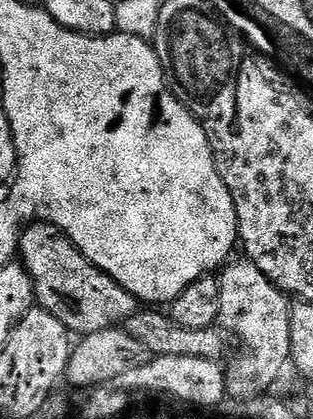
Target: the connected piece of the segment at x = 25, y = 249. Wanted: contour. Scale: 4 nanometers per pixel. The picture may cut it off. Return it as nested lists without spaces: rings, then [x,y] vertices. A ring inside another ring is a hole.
[[[35,220],[28,226],[31,227],[28,230],[26,227],[19,235],[17,254],[31,278],[35,302],[57,316],[72,335],[82,336],[118,327],[140,309],[139,299],[117,284],[117,280],[110,278],[104,270],[93,265],[52,222]]]

